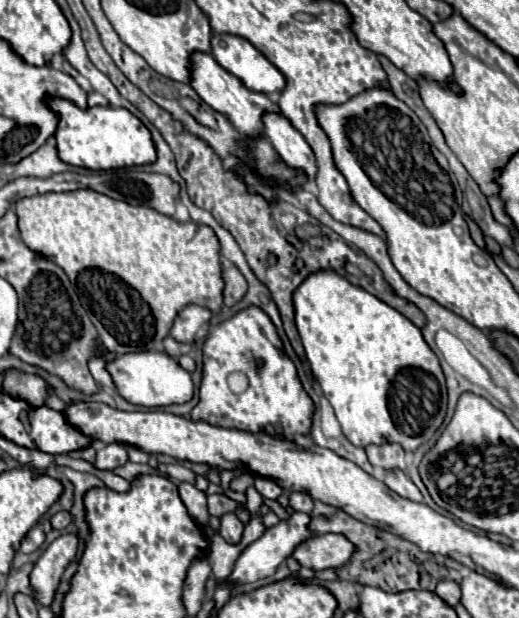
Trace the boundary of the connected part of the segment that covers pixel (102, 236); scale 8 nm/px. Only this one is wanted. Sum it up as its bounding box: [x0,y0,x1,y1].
[16,190,224,354]

